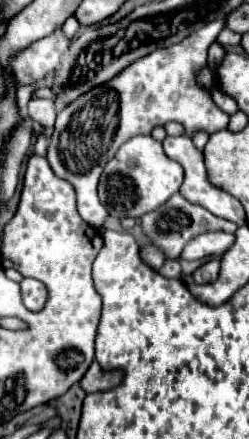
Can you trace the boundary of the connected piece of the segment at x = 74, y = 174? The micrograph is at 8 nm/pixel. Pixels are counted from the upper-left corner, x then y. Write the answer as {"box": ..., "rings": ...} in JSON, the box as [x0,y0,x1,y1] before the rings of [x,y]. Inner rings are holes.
{"box":[48,19,228,227],"rings":[[[214,19],[200,31],[190,33],[184,41],[138,59],[118,77],[84,93],[58,113],[52,145],[48,149],[48,163],[58,177],[74,185],[78,195],[78,213],[86,223],[102,227],[108,217],[108,209],[100,203],[96,187],[104,165],[116,155],[122,143],[136,135],[148,135],[152,127],[168,121],[182,123],[188,137],[198,129],[216,133],[228,127],[228,115],[214,105],[212,95],[208,95],[208,91],[194,79],[196,71],[206,63],[208,47],[216,41],[224,25],[226,19]]]}

